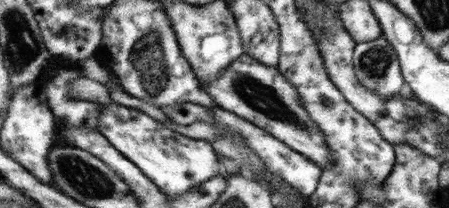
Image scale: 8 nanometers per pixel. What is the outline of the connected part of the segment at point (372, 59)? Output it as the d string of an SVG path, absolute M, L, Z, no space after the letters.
M383 34L369 42L355 43L352 67L357 81L380 97L397 95L404 82L396 52Z

